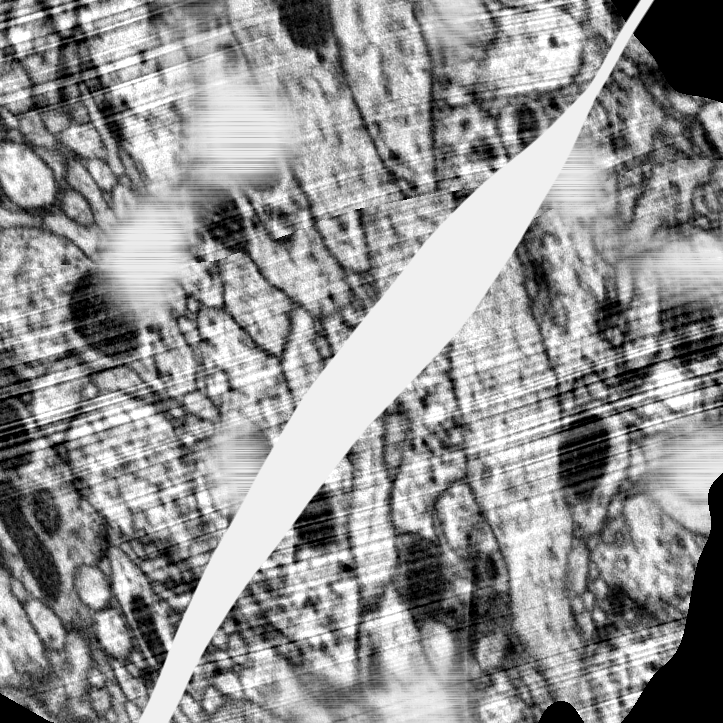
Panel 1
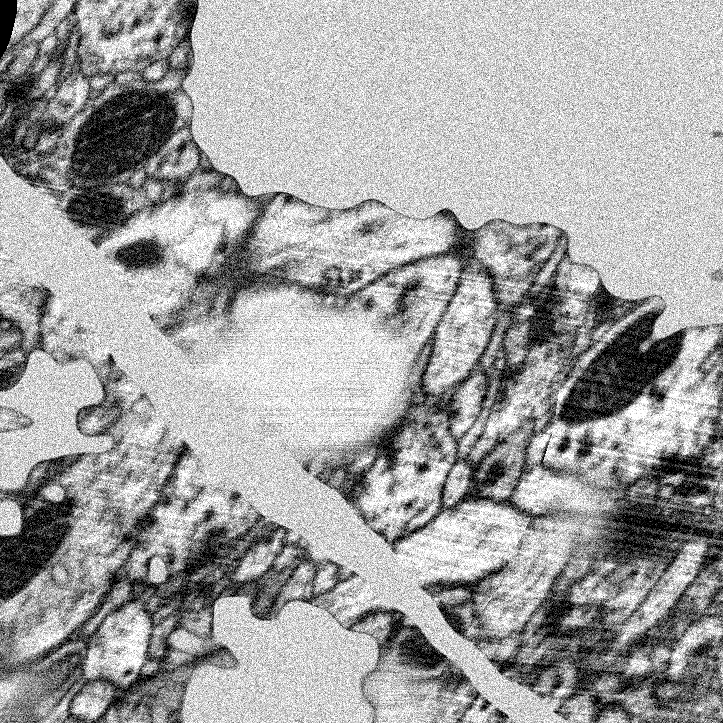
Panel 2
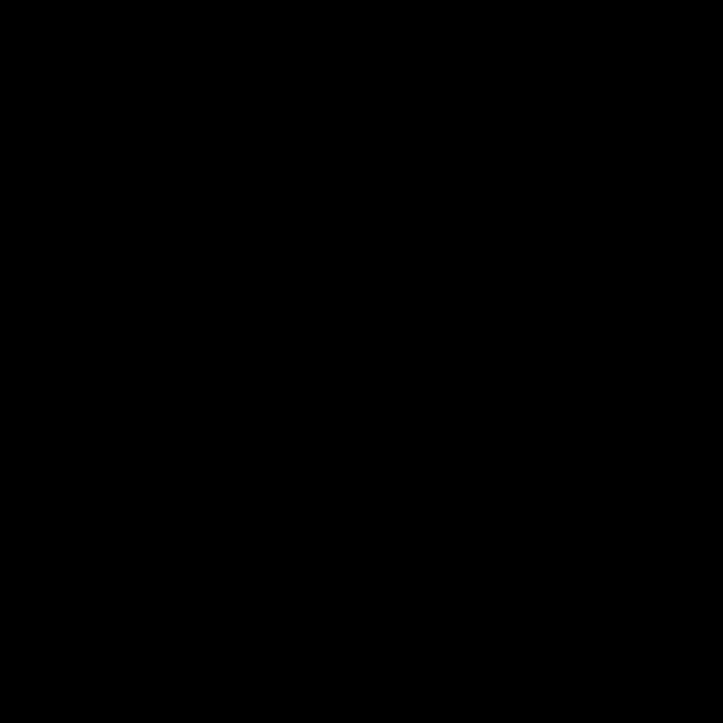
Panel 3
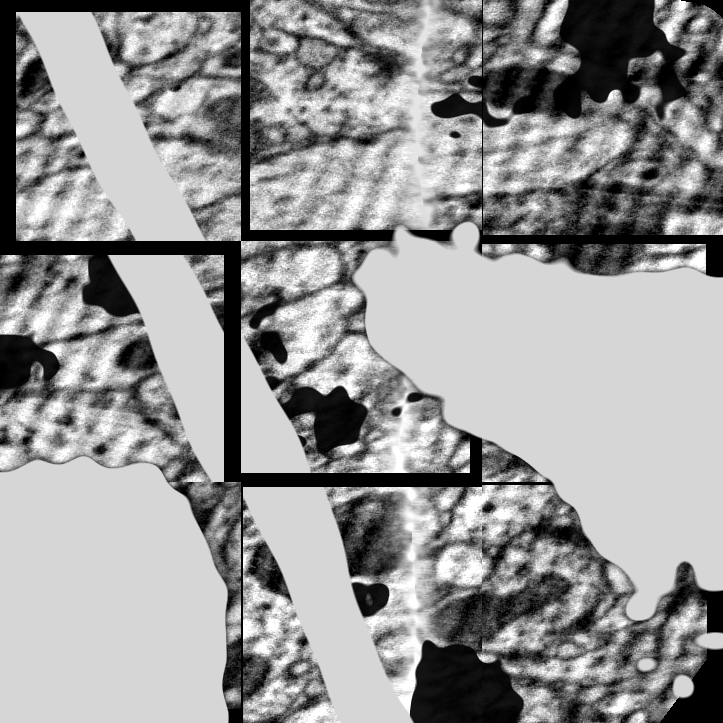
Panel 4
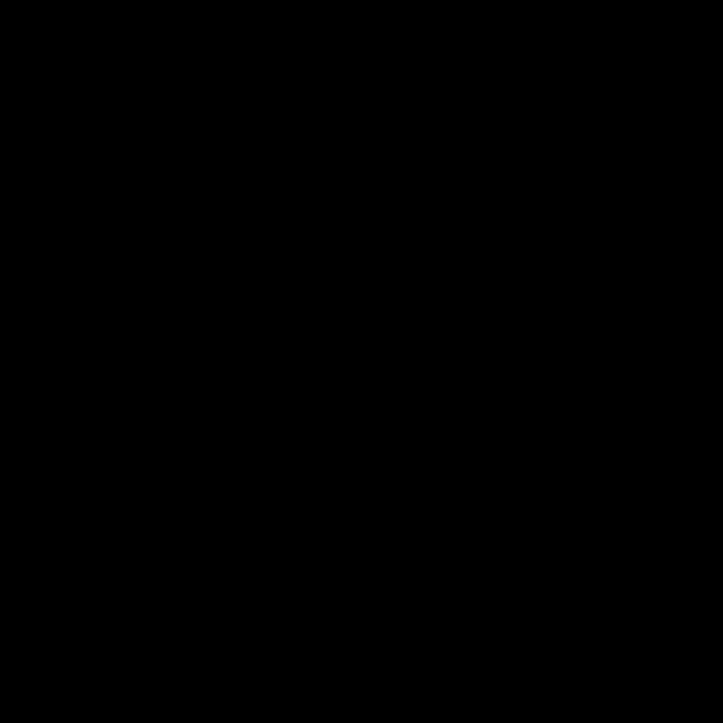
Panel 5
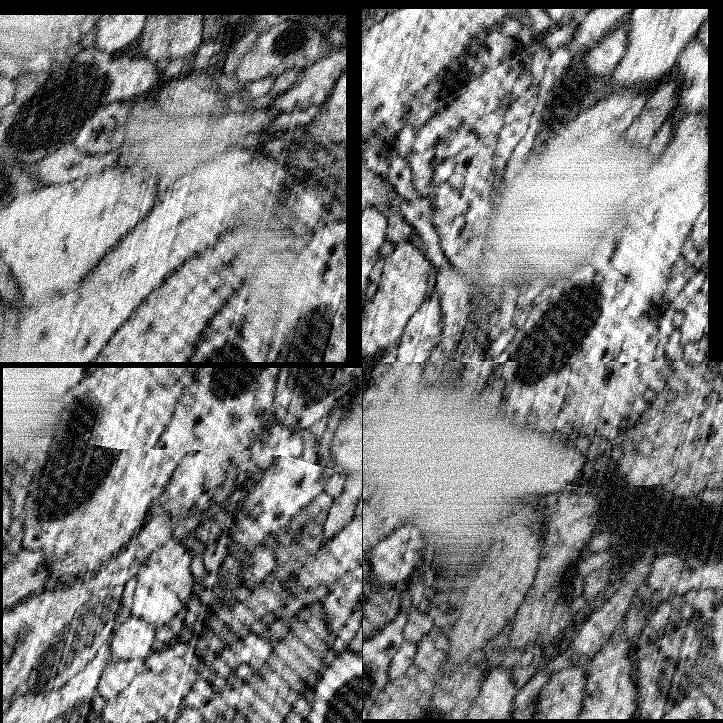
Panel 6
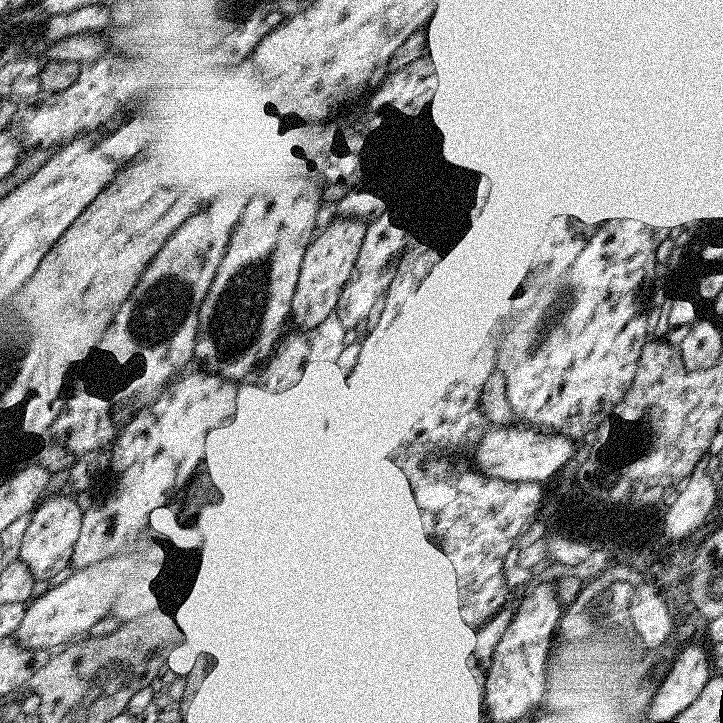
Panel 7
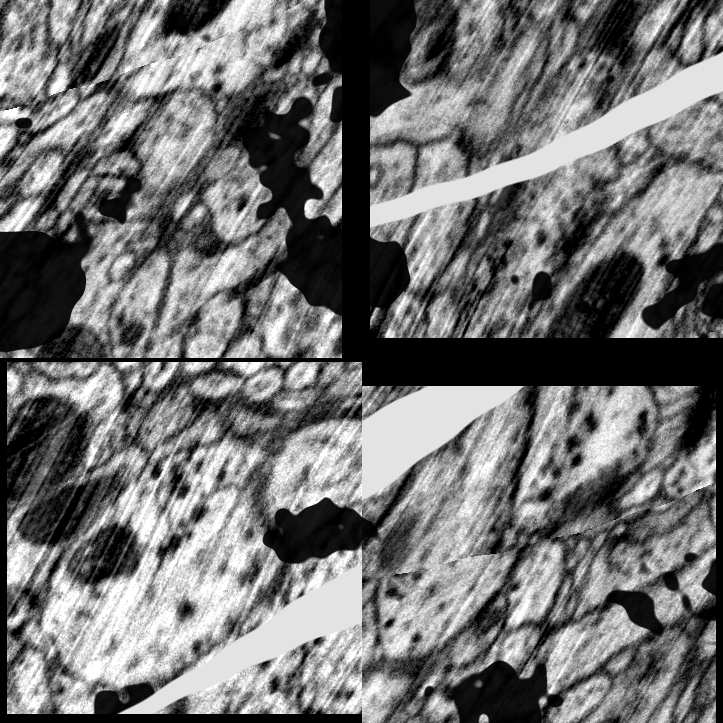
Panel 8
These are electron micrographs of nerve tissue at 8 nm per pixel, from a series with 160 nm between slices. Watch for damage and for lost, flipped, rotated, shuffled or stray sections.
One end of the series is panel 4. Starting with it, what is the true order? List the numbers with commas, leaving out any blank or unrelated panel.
4, 1, 7, 6, 2, 8

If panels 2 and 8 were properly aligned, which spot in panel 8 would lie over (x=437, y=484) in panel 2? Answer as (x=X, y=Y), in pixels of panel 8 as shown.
(x=48, y=82)

